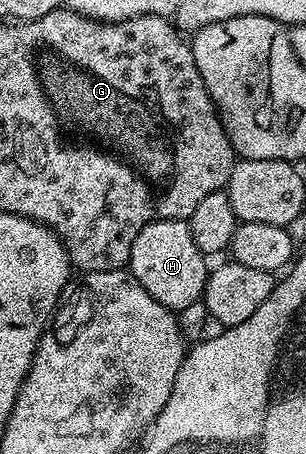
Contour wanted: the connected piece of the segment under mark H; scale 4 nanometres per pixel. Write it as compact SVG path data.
M157 220L145 224L141 232L137 232L137 240L133 240L129 273L140 282L161 305L172 312L181 311L194 301L202 299L203 289L209 273L208 259L193 244L191 227L186 221Z

